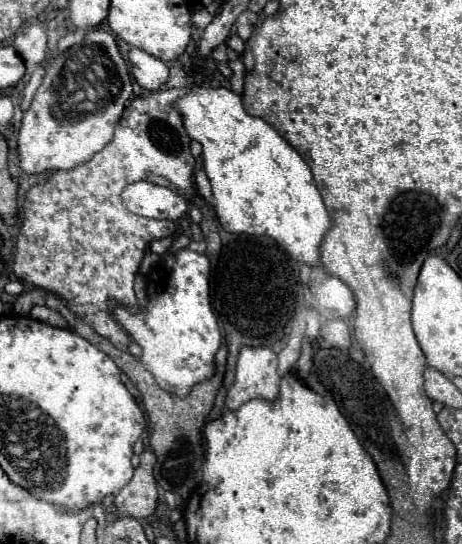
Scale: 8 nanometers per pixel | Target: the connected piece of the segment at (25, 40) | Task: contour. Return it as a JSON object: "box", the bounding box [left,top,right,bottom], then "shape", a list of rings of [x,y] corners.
{"box":[17,23,47,67],"shape":[[[37,23],[25,25],[17,35],[17,51],[25,59],[27,67],[39,67],[47,59],[47,31]]]}

